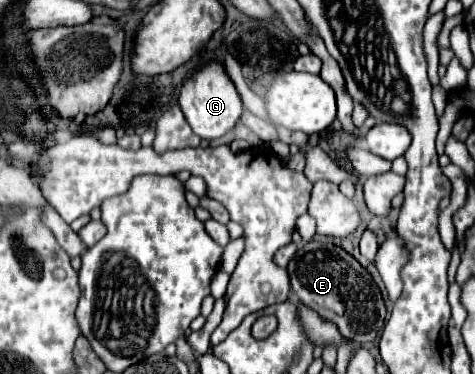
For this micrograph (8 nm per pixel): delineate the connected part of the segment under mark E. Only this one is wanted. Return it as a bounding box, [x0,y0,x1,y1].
[287,241,385,343]

